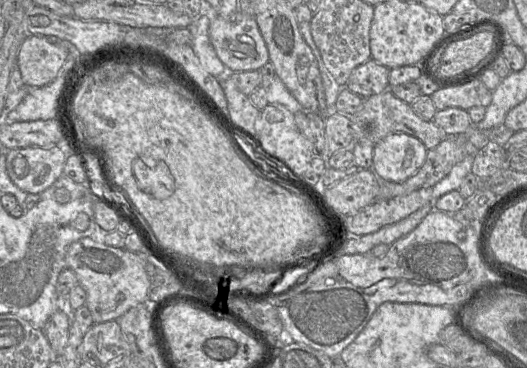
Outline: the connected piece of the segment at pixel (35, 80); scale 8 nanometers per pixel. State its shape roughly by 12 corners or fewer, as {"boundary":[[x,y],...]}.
{"boundary":[[26,36],[16,61],[30,87],[51,83],[70,42]]}

